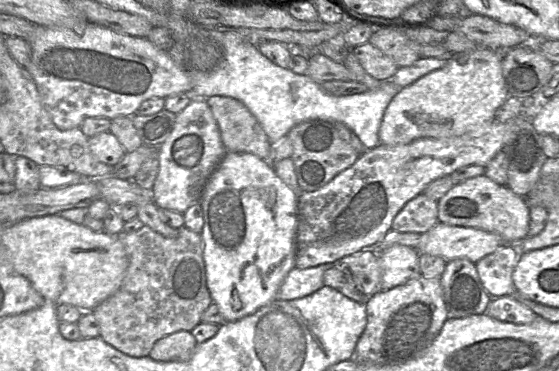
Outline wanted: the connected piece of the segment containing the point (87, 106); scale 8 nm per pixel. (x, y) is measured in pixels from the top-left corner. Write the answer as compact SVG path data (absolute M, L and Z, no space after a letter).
M87 23L82 33L77 33L74 30L67 28L55 28L39 25L35 29L34 37L28 42L31 44L32 54L30 62L25 69L36 84L43 107L48 112L53 123L61 130L79 128L86 118L105 117L107 119L114 119L119 116L132 116L145 100L151 98L166 98L178 93L191 94L191 82L183 68L176 63L168 51L156 47L147 38L124 35L114 32L102 25Z

